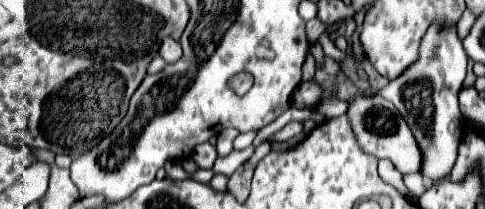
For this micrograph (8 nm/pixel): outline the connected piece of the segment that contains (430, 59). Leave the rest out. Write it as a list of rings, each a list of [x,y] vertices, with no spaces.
[[[433,22],[419,46],[419,58],[411,64],[399,78],[389,80],[389,84],[377,92],[365,92],[363,96],[379,94],[385,100],[393,102],[395,108],[403,114],[411,126],[421,150],[423,150],[423,176],[429,182],[441,182],[449,176],[461,138],[461,112],[459,112],[459,90],[465,80],[467,54],[463,52],[461,40],[457,36],[457,26],[441,28]]]

